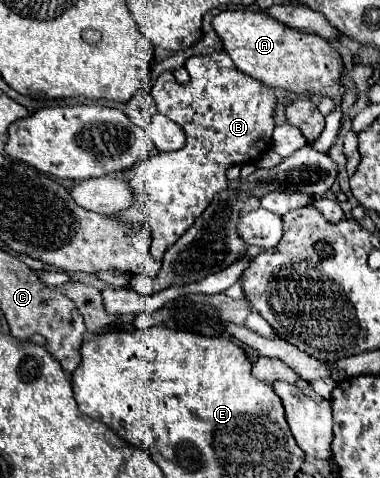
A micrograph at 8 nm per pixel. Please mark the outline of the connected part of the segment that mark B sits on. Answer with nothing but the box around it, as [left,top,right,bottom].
[112,57,276,259]

